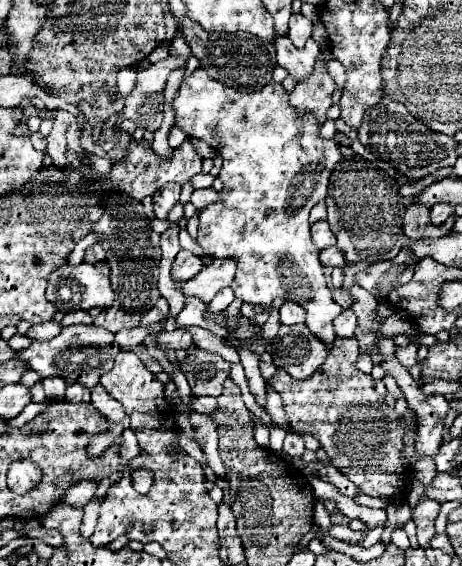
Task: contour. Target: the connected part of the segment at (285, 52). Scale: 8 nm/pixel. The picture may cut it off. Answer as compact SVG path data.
M288 35L274 37L272 43L274 43L276 53L278 53L278 65L288 69L288 73L296 81L302 81L302 79L306 79L312 73L314 61L316 61L316 57L320 53L320 45L312 37L309 38L303 49L296 49Z

